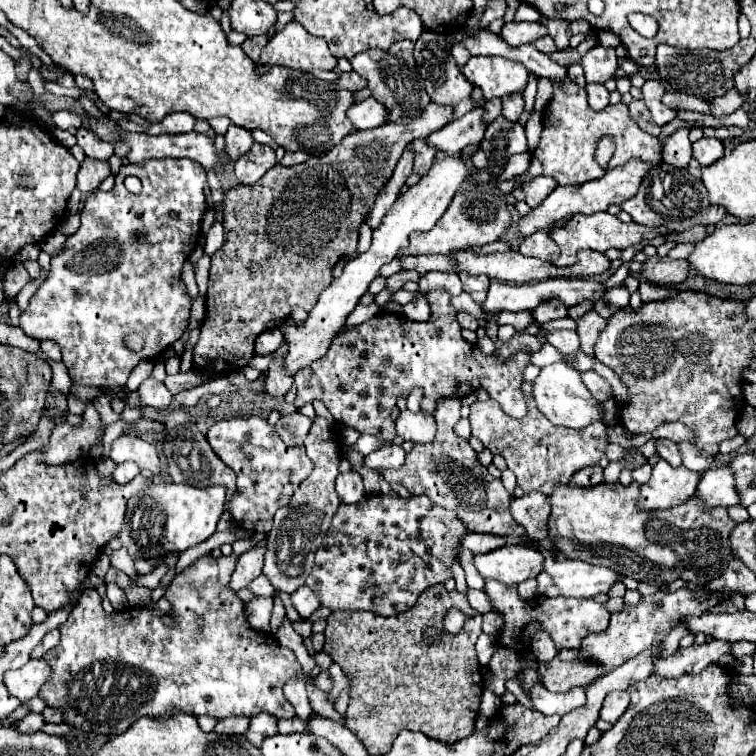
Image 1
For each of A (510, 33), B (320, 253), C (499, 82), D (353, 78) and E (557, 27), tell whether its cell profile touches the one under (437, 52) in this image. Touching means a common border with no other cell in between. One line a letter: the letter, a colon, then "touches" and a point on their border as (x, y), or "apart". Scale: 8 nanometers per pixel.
A: apart
B: touches (442, 104)
C: touches (467, 79)
D: apart
E: apart

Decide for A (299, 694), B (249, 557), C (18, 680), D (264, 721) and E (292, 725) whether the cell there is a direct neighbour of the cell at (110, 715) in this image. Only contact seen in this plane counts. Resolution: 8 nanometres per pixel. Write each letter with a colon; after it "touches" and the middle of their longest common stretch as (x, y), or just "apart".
A: touches (285, 695)
B: touches (231, 576)
C: touches (50, 674)
D: touches (266, 713)
E: touches (287, 717)

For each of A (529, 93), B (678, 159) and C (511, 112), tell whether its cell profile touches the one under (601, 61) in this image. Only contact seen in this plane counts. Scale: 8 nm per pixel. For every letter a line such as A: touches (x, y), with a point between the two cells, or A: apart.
A: apart
B: apart
C: apart

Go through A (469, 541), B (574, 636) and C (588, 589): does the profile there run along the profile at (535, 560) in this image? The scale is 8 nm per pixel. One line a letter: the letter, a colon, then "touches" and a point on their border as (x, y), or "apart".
A: touches (492, 550)
B: touches (501, 582)
C: touches (544, 559)

